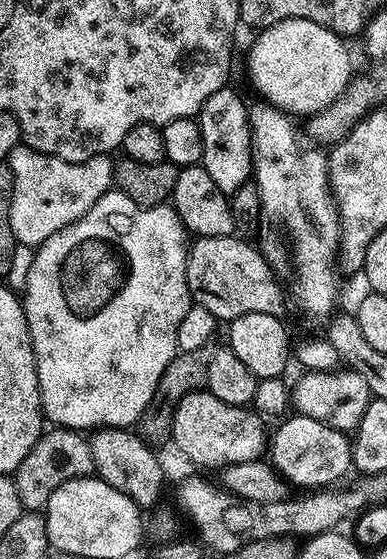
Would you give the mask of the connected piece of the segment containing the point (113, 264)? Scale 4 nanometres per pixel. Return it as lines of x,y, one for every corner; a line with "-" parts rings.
117,190
104,193
75,224
37,245
38,253
26,272
24,307
38,367
42,415
51,425
99,430
130,428
141,421
164,366
179,353
176,330
192,303
186,281
187,251
188,232
173,207
142,208

